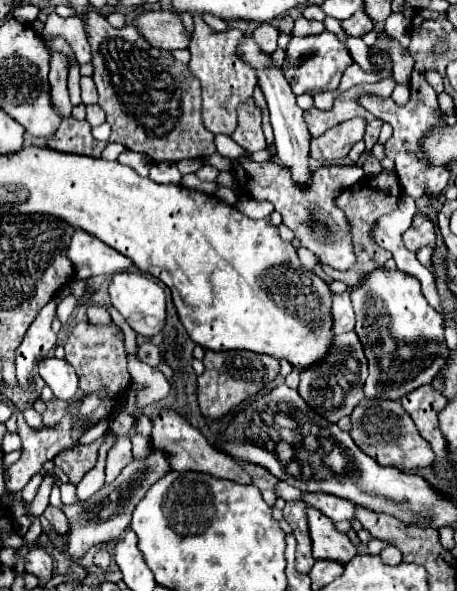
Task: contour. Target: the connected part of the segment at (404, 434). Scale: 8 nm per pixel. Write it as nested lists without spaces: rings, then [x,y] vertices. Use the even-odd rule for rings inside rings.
[[[364,400],[354,412],[352,412],[352,430],[350,436],[356,442],[356,446],[372,456],[378,464],[400,468],[404,472],[426,468],[434,460],[434,452],[430,444],[418,434],[418,428],[414,426],[408,412],[404,412],[400,402],[392,400]]]

